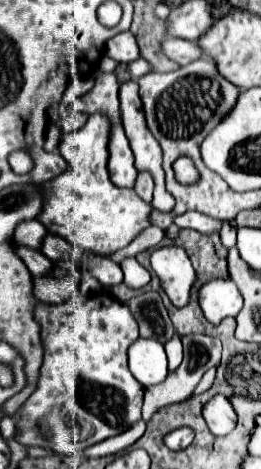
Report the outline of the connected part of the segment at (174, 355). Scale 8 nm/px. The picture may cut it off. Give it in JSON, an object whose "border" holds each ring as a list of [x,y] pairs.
{"border":[[[174,336],[170,342],[166,342],[166,354],[168,354],[168,370],[174,372],[182,364],[182,344],[180,344],[178,336]]]}

